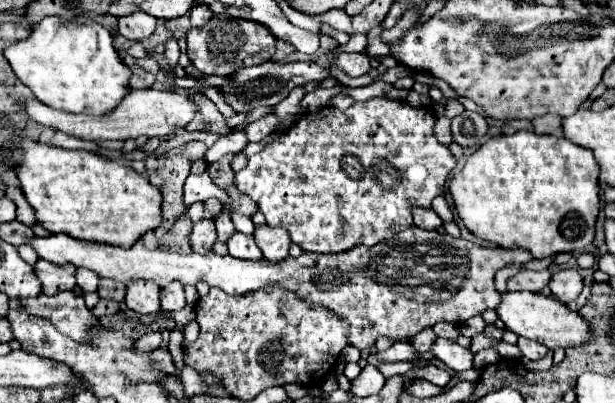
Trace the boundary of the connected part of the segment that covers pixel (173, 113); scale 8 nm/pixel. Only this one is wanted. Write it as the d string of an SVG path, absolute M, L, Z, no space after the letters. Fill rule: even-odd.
M142 89L142 91L130 91L118 109L114 109L108 115L72 115L66 111L56 111L52 107L46 107L44 103L40 103L38 99L28 101L26 103L26 113L48 127L54 127L58 131L64 131L68 135L80 137L80 139L88 139L88 141L98 141L98 139L130 139L130 137L166 137L170 133L174 133L176 129L184 129L192 119L194 113L198 111L198 105L188 97L188 95L180 95L180 93L164 93L164 91L156 91L156 89Z

